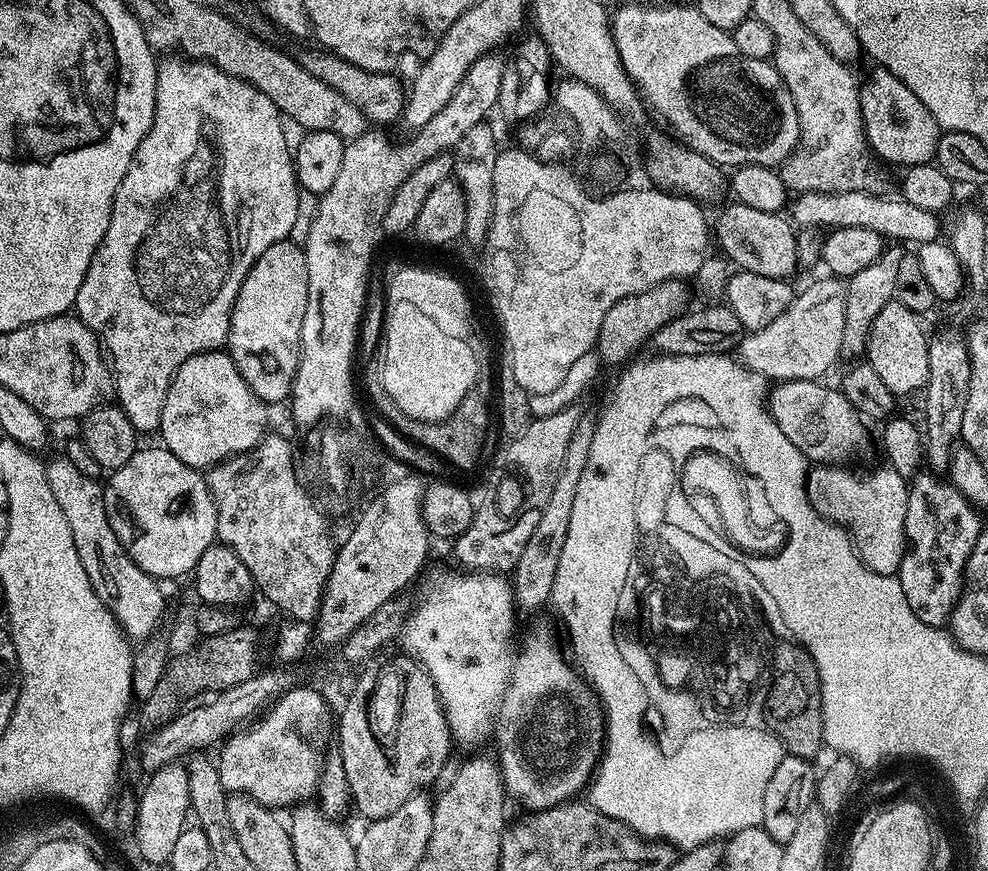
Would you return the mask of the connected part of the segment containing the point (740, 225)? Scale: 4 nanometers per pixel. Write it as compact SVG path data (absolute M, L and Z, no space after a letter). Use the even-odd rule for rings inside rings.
M729 203L729 208L720 212L720 217L714 220L714 240L720 243L720 248L736 263L737 269L754 274L766 274L766 278L778 278L788 280L791 272L798 268L796 258L796 234L797 229L779 212L767 212L766 210L754 210L754 206Z

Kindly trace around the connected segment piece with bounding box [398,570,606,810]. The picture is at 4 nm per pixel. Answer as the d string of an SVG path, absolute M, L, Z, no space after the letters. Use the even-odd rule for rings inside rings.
M455 570L446 572L436 577L424 592L420 605L413 607L408 613L408 619L404 621L404 629L400 631L399 643L404 643L403 651L428 671L434 686L438 690L440 704L444 707L444 713L448 719L448 729L452 732L453 741L457 745L465 744L472 748L475 744L484 744L492 735L496 735L495 755L500 762L500 773L504 779L504 791L509 797L521 800L525 809L553 808L559 804L567 804L573 798L587 789L597 764L600 763L602 745L606 740L606 721L602 711L602 705L595 692L582 679L579 671L560 653L556 640L548 632L532 632L524 640L524 652L512 656L512 631L516 628L516 616L518 609L516 598L512 594L512 585L503 575L495 572L469 572L467 570Z

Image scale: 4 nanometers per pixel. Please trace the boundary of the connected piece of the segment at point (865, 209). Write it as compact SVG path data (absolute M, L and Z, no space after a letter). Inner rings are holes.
M802 192L795 200L791 205L793 208L790 220L797 229L831 230L862 226L866 230L874 230L874 234L878 234L885 241L903 242L913 246L941 239L942 236L942 220L937 213L913 206L911 202L906 202L896 194L875 196L865 192Z

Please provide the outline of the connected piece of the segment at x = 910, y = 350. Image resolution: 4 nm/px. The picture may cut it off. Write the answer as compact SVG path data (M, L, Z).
M894 298L886 306L882 306L882 314L874 318L874 326L868 335L866 363L874 366L878 378L886 382L893 396L903 398L911 392L919 393L928 382L930 358L928 357L929 333L924 333L920 325L921 317L902 306Z

